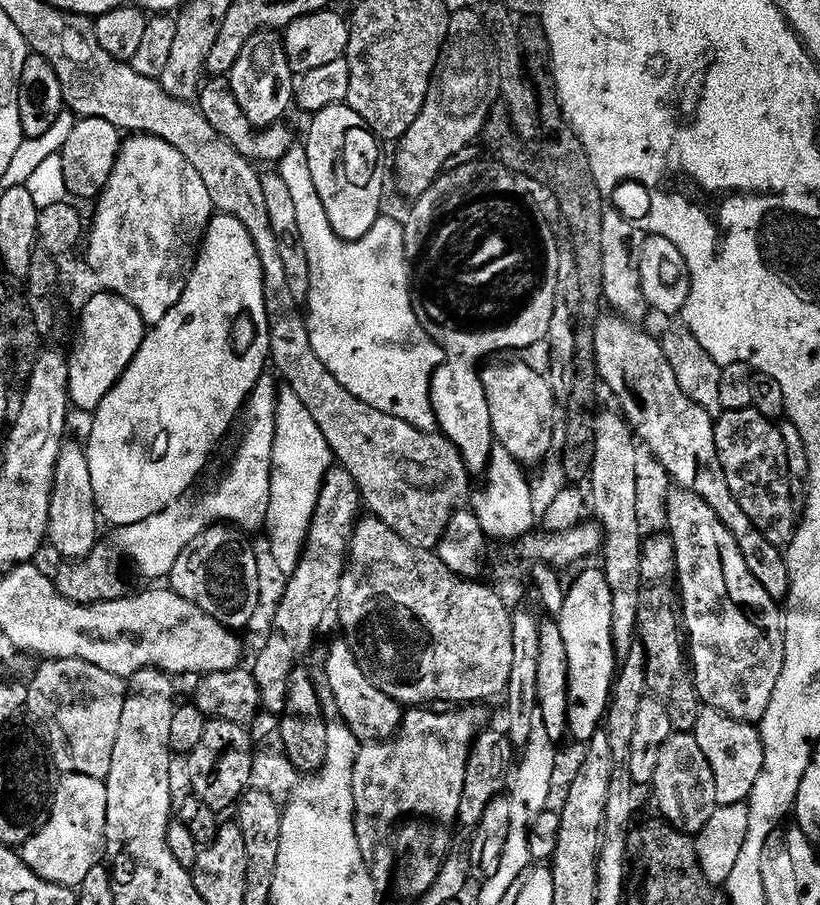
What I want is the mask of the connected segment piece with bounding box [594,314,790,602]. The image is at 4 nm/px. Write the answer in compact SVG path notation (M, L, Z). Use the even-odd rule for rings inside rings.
M601 315L596 324L594 354L600 379L616 395L616 400L620 403L619 411L632 425L632 431L639 443L647 445L659 457L671 479L683 491L698 494L698 498L702 498L706 506L710 506L710 510L718 514L726 530L734 534L746 558L746 566L750 566L750 574L758 578L766 594L770 594L770 598L778 602L787 601L790 574L785 553L777 545L770 543L758 530L758 526L750 522L746 510L738 506L738 498L734 498L730 482L726 482L722 462L718 458L714 419L705 409L680 392L674 370L668 365L662 343L657 337L649 335L620 315L609 315ZM652 404L660 408L656 412L656 420L660 424L652 424Z

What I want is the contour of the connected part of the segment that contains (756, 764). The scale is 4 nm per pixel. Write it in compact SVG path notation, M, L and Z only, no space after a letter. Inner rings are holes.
M705 707L696 723L694 735L713 767L718 804L745 803L754 790L754 782L758 782L764 769L764 749L759 731L754 730L751 724L743 724L717 709Z

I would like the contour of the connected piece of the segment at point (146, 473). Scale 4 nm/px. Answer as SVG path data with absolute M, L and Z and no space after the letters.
M223 214L213 215L208 224L208 230L204 234L203 245L196 257L196 265L192 271L192 277L188 280L188 285L184 291L183 298L145 335L142 346L138 354L130 362L130 366L124 372L124 376L106 394L106 398L97 406L92 420L92 433L86 439L86 451L90 462L90 482L94 482L94 498L96 499L96 511L101 517L104 516L115 526L126 524L137 524L143 520L157 516L159 512L167 512L173 507L179 496L184 496L188 492L188 487L200 476L200 471L208 464L208 459L212 456L212 451L216 448L216 443L228 432L228 427L236 420L236 415L241 415L242 409L247 405L249 396L256 389L256 383L260 377L265 375L270 364L270 326L268 325L268 315L266 314L266 302L264 301L264 275L262 274L262 262L256 253L254 242L238 222L238 218L225 216Z

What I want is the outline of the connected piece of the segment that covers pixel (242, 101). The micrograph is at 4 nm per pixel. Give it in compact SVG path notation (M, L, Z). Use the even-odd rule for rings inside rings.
M275 31L258 32L246 42L237 64L230 73L233 94L253 129L279 125L288 107L294 104L294 75L287 58L284 41Z

